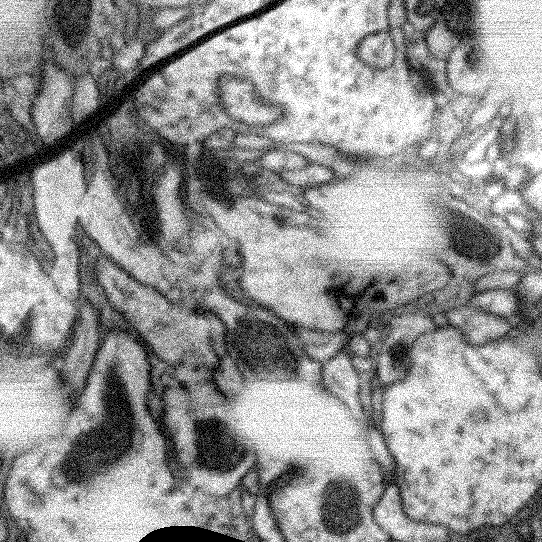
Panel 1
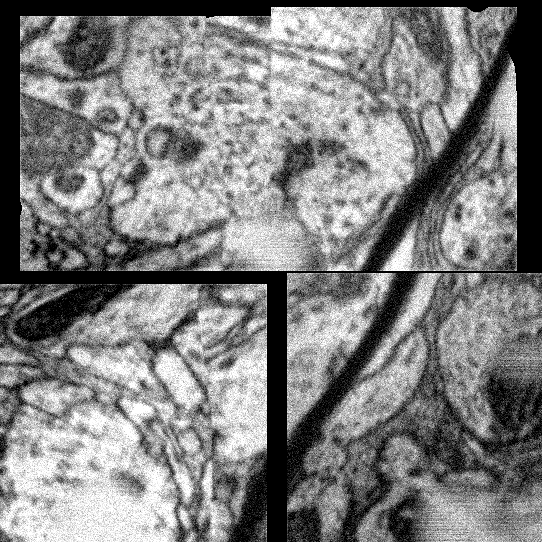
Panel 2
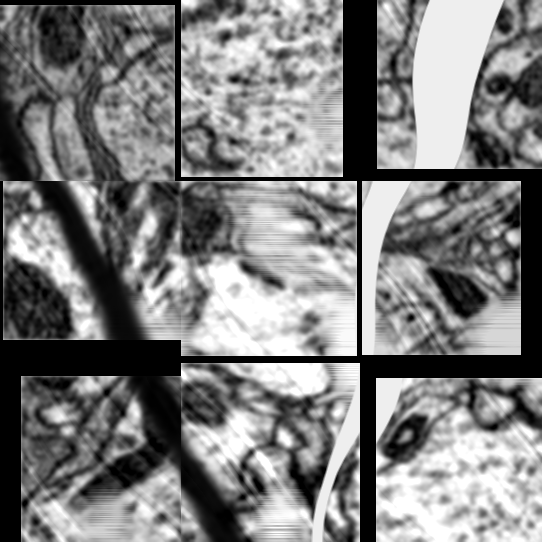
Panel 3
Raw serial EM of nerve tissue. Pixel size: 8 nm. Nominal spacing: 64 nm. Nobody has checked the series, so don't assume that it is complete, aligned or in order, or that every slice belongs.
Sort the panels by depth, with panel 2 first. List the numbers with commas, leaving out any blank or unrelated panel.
2, 1, 3

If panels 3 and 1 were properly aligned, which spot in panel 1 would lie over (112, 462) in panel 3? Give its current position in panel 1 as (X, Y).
(86, 436)

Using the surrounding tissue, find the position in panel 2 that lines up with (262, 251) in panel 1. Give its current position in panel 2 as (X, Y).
(305, 361)

